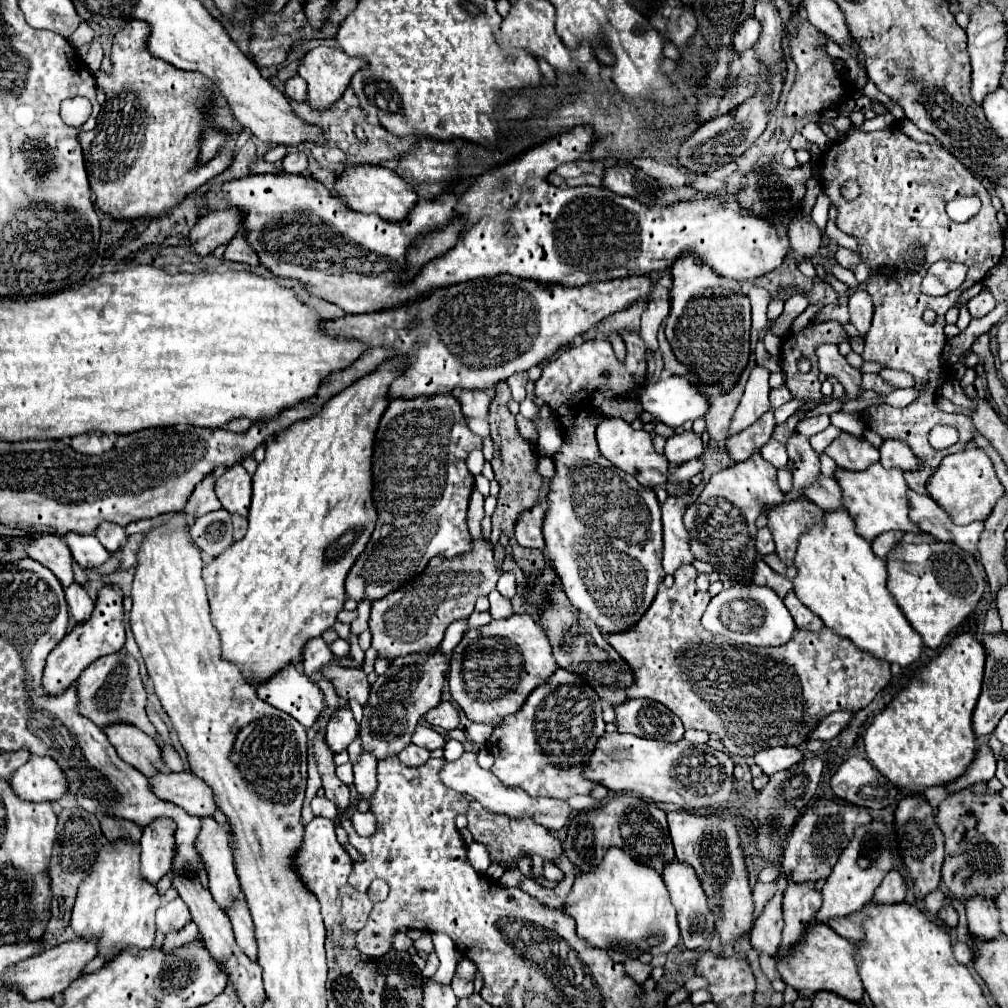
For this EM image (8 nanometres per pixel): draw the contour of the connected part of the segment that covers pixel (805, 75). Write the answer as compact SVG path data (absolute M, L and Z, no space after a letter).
M792 15L790 23L792 23L792 33L788 33L788 39L790 39L790 51L798 67L798 73L796 73L796 83L786 101L786 115L788 117L818 115L830 103L836 103L836 99L844 99L848 95L848 85L836 75L832 65L834 59L822 51L822 45L826 43L824 33L820 33L806 19L800 19L800 15Z

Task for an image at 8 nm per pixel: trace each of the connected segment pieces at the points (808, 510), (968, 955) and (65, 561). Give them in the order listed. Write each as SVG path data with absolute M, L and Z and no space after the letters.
M806 497L802 499L784 499L784 503L778 503L774 507L766 507L766 517L768 517L768 527L774 535L776 543L776 555L786 563L792 565L796 547L798 547L798 537L810 529L814 523L822 519L824 511L808 501Z
M958 941L958 943L954 945L954 955L956 955L956 959L958 959L962 965L970 963L970 961L972 961L972 957L974 957L972 949L968 947L968 943L962 943L962 941Z
M40 535L34 537L28 547L26 553L30 559L42 563L44 567L48 567L62 583L62 587L68 587L74 583L72 577L72 555L68 551L68 545L56 537L56 535Z

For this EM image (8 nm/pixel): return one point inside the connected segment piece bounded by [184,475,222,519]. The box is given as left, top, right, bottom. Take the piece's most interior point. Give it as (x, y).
(203, 500)

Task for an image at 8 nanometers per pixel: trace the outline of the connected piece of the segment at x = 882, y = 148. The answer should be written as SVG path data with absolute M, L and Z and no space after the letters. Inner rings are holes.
M892 125L888 129L882 131L874 131L874 133L848 133L848 137L844 141L832 143L832 147L826 151L824 161L822 161L822 179L824 179L824 189L832 201L832 205L836 207L836 227L842 233L848 233L852 237L858 239L860 245L860 255L862 255L862 263L866 263L870 267L872 279L866 285L868 295L872 297L874 303L874 319L872 319L872 327L864 337L864 359L872 359L878 363L884 363L890 369L902 369L914 375L916 379L916 389L922 393L914 403L910 403L904 409L894 409L890 405L876 405L876 407L868 407L862 415L866 425L876 431L880 437L888 437L888 439L898 439L908 443L908 447L914 451L914 455L920 459L920 467L916 471L906 471L906 481L908 487L914 489L916 493L926 495L926 481L932 477L932 473L938 469L940 461L946 455L958 453L962 451L970 441L972 435L976 433L974 423L970 417L964 415L954 415L954 413L942 413L936 409L936 399L938 399L938 389L948 381L948 373L950 365L946 365L940 357L940 351L946 345L946 335L944 335L944 315L946 311L956 303L956 299L962 295L962 291L966 291L968 287L972 287L974 283L982 281L990 269L994 265L998 265L1002 253L1004 253L1004 233L996 221L996 209L990 203L990 195L984 189L984 185L950 153L946 151L942 145L930 145L930 143L916 143L914 139L910 139L908 135L902 133L900 125ZM854 179L858 181L858 185L862 187L862 195L856 201L844 201L840 195L840 183ZM962 195L978 195L982 199L982 209L976 217L972 217L966 223L954 223L948 215L946 215L946 203L962 197ZM940 259L948 259L948 261L958 261L964 263L968 267L968 277L962 283L962 287L958 291L952 291L950 295L944 297L926 297L920 293L920 281L926 275L928 267ZM882 267L894 267L896 269L896 279L878 275L878 271ZM924 309L934 309L938 319L934 325L926 325L922 321L922 311ZM936 425L952 425L958 429L958 443L952 445L950 449L944 451L934 451L928 445L928 433L932 427Z

